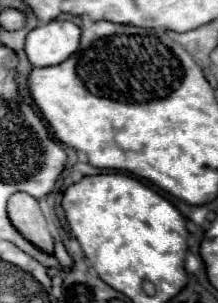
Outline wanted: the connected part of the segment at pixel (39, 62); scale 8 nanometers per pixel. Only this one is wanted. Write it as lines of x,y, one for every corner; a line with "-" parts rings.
51,21
35,27
27,35
25,53
33,67
63,63
79,47
81,27
73,21

